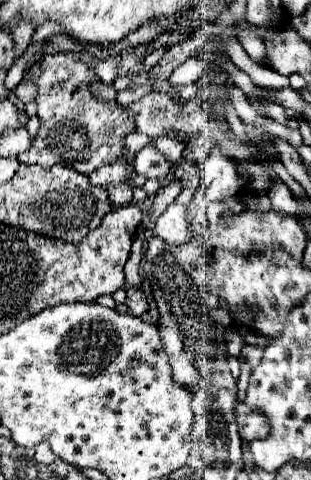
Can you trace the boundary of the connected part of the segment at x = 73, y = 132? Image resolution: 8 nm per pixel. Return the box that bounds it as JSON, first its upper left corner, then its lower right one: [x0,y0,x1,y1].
[19,53,135,175]

